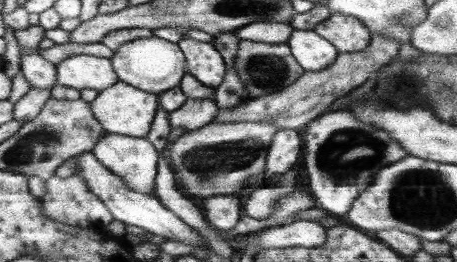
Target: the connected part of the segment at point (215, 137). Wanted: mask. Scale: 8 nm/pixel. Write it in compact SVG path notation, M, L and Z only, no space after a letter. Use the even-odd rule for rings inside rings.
M211 122L185 132L168 149L169 168L175 180L195 199L202 200L217 194L237 194L241 181L266 170L266 159L273 137L282 128L259 122Z

